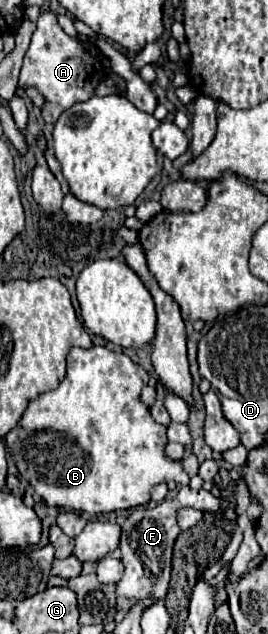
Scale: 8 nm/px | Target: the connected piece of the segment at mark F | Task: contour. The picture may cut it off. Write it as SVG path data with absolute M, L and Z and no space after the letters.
M181 487L179 493L173 499L169 499L169 503L165 499L163 503L157 503L153 509L139 509L127 517L127 521L123 523L121 545L119 545L121 561L125 565L123 577L117 583L119 597L129 597L129 599L155 597L159 601L165 599L169 575L171 575L171 549L181 531L175 521L175 513L183 507L197 507L203 513L221 513L219 499L213 497L209 491L205 491L205 489L193 491L191 487Z

